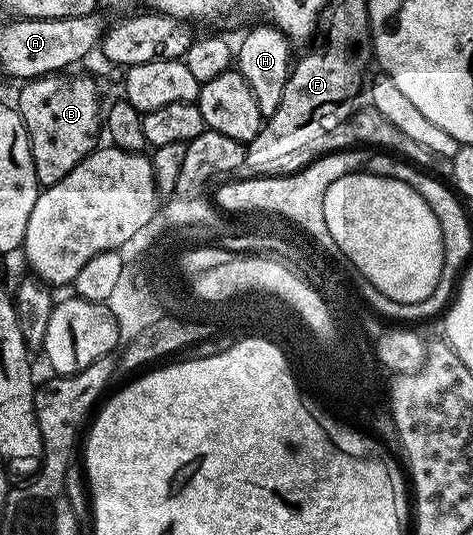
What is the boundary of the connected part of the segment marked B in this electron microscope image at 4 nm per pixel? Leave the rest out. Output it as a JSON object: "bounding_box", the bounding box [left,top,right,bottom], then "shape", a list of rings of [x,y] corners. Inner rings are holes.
{"bounding_box":[17,72,101,187],"shape":[[[75,72],[48,74],[46,78],[24,81],[19,90],[17,109],[29,136],[33,168],[40,187],[65,180],[81,160],[97,148],[95,137],[101,134],[99,90],[91,78]]]}

